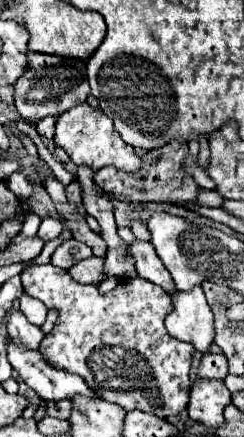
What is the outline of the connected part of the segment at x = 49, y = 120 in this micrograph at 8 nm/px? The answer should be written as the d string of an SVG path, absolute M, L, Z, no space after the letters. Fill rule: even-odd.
M45 117L45 119L41 119L39 125L37 125L37 133L39 133L41 137L51 139L51 137L55 135L55 117Z

